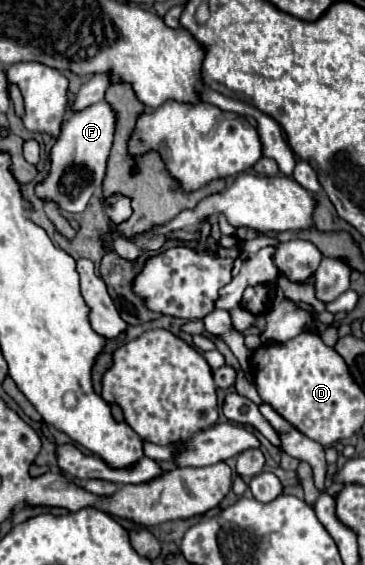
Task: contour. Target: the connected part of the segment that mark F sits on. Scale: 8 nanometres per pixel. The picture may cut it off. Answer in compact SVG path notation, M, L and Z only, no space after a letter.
M105 100L75 112L65 122L61 136L51 150L51 174L35 188L37 196L43 200L53 200L63 212L83 212L89 198L95 194L105 178L107 158L115 136L115 124L117 112Z

